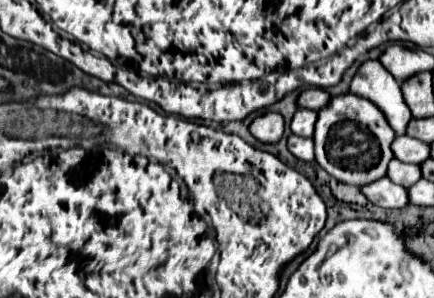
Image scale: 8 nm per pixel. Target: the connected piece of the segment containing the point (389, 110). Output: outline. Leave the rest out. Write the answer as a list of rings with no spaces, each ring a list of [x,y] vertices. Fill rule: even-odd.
[[[366,60],[360,64],[350,82],[350,92],[356,92],[358,96],[368,96],[368,100],[372,100],[386,114],[392,130],[398,136],[404,134],[404,128],[408,126],[412,114],[404,104],[400,84],[378,60]]]

